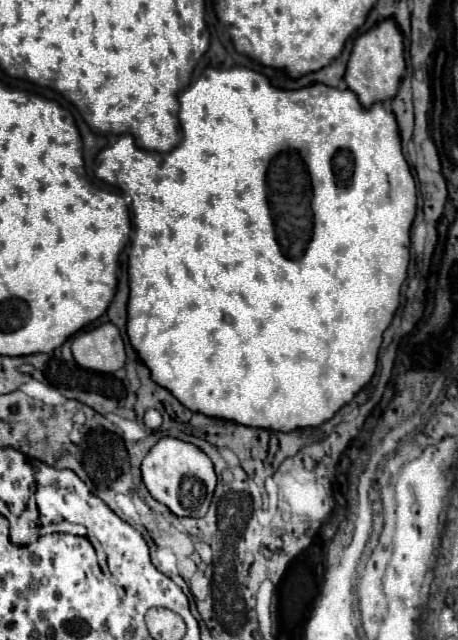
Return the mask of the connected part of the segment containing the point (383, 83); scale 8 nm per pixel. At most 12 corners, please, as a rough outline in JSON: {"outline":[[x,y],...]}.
{"outline":[[385,19],[355,41],[345,83],[361,107],[397,95],[403,35]]}

